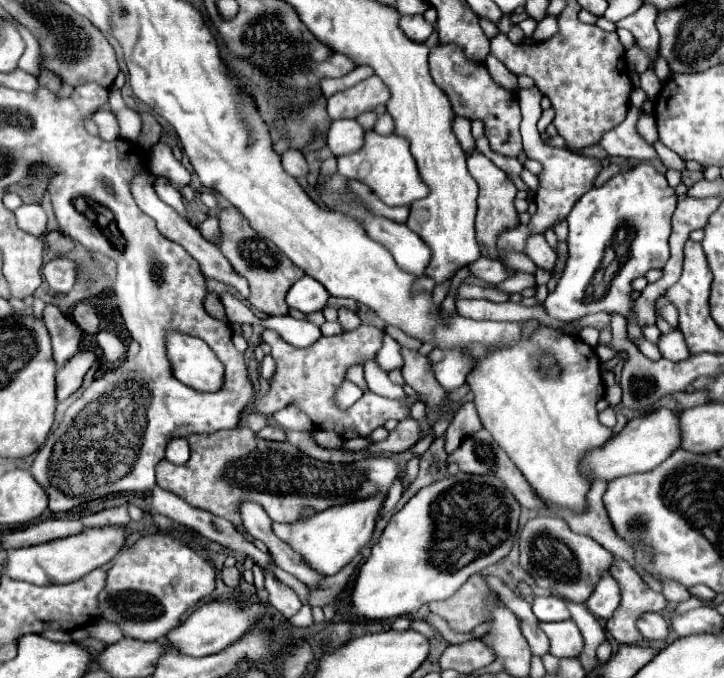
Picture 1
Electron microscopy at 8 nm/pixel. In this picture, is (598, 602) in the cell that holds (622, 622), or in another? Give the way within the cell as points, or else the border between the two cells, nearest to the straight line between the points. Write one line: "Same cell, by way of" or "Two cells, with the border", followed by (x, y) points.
Two cells, with the border (604, 622), (611, 619), (622, 601), (620, 585), (616, 579), (613, 579), (609, 571)

